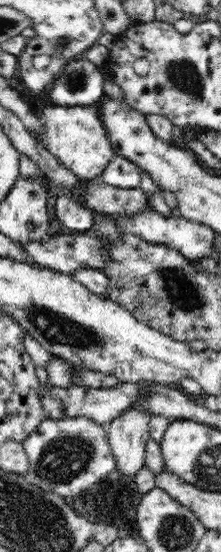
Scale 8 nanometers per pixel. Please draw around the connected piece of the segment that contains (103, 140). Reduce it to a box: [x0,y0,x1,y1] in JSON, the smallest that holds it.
[41,98,116,181]

